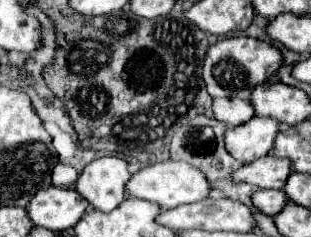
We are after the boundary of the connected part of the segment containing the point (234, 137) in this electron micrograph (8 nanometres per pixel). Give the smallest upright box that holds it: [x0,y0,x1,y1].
[226,116,280,164]

